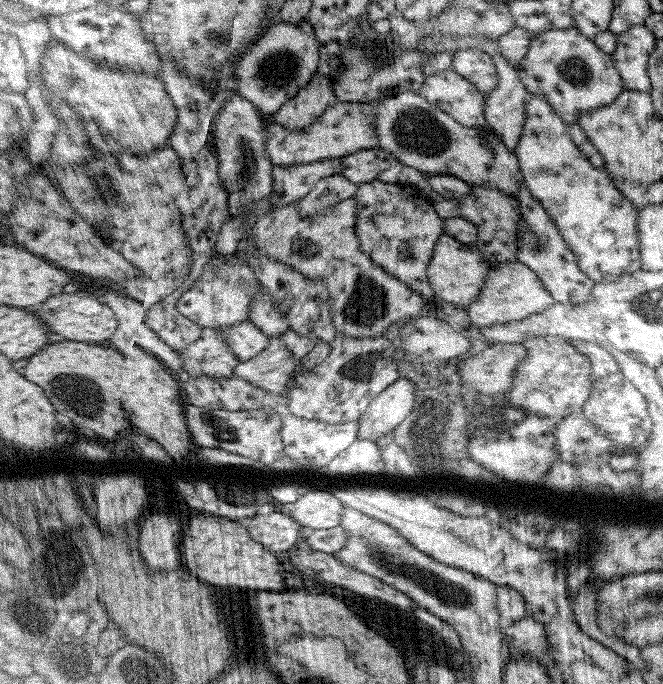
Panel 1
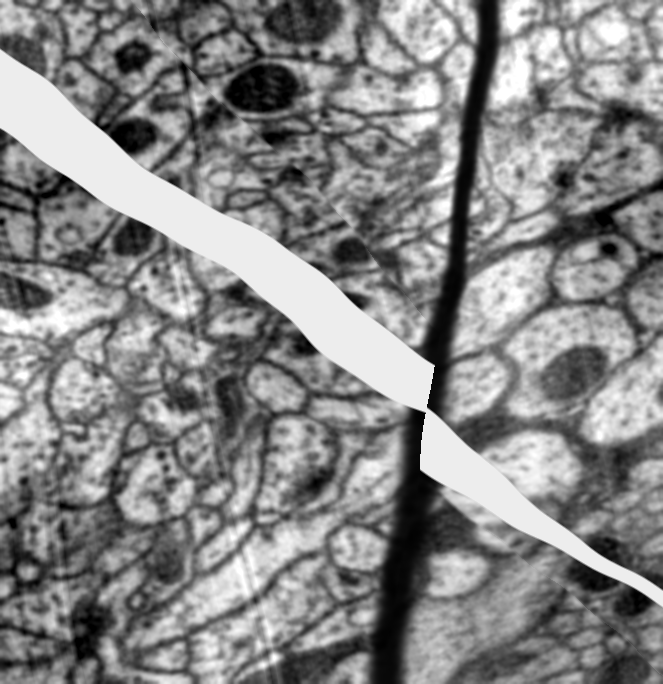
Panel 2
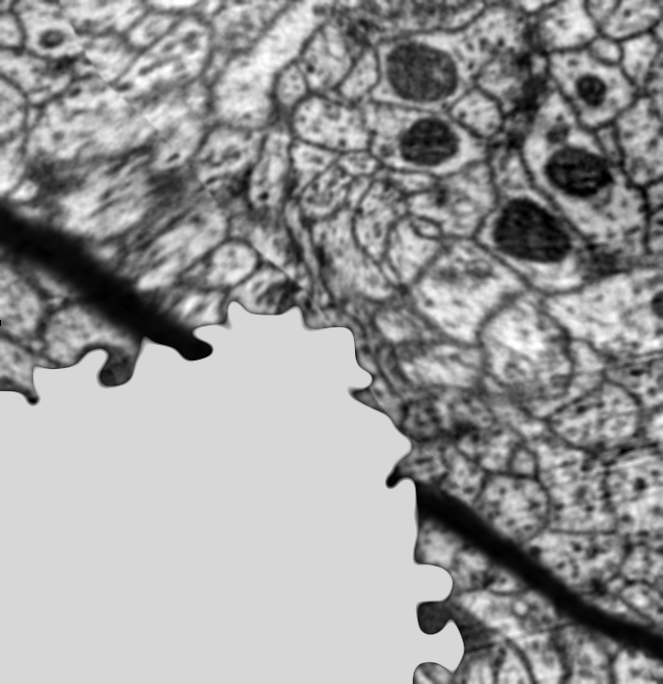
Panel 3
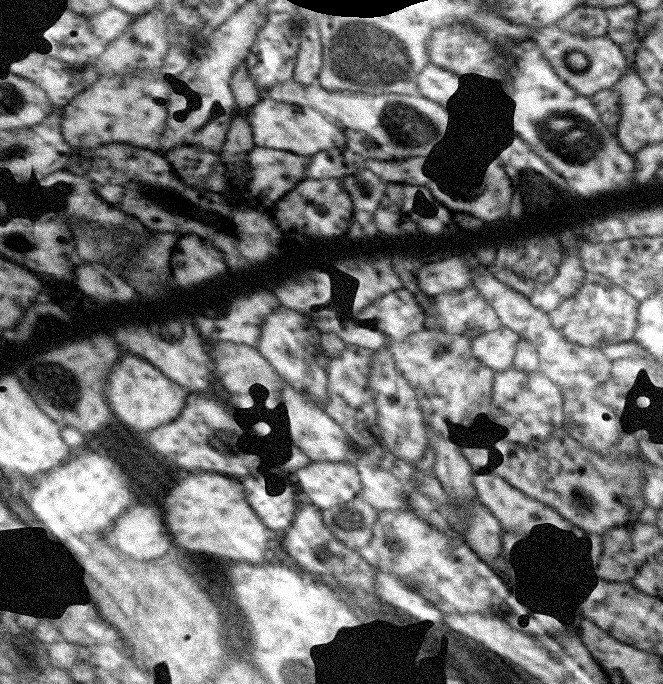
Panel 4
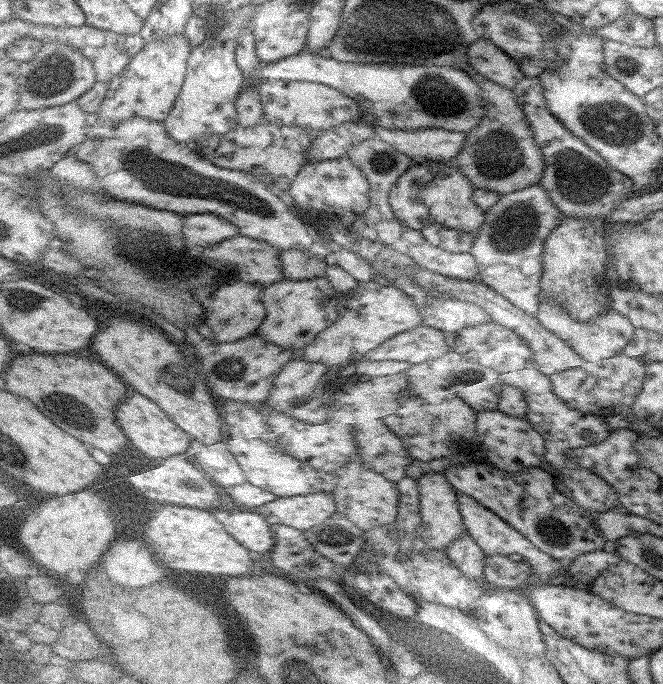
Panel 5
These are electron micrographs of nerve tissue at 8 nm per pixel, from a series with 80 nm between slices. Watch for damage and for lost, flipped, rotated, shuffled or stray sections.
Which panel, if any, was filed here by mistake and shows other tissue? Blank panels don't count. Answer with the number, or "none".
none

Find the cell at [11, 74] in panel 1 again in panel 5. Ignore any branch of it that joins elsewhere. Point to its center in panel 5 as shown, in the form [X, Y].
[55, 76]

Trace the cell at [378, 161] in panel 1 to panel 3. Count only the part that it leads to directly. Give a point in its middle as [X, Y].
[357, 165]

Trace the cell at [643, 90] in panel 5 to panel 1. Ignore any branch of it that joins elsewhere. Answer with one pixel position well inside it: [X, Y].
[561, 65]

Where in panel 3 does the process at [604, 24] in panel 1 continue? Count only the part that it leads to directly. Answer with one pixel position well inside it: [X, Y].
[601, 1]

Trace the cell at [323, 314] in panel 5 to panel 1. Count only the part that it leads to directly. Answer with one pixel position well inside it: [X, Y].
[271, 370]

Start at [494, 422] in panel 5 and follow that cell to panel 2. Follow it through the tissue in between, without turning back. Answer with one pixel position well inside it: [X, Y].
[151, 485]

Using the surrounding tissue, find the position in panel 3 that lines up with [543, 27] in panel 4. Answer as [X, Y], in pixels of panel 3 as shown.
[565, 56]

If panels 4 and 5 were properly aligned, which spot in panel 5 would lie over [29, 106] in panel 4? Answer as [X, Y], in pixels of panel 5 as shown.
[74, 84]

